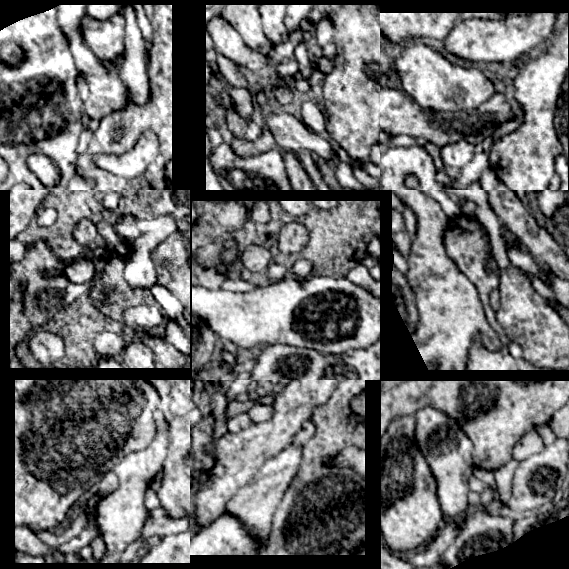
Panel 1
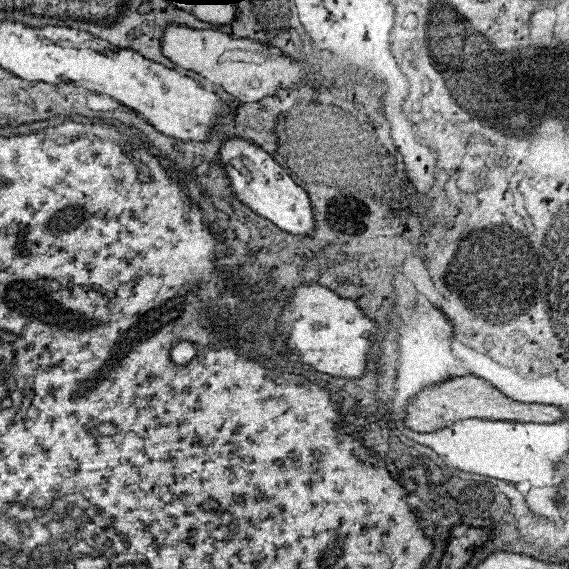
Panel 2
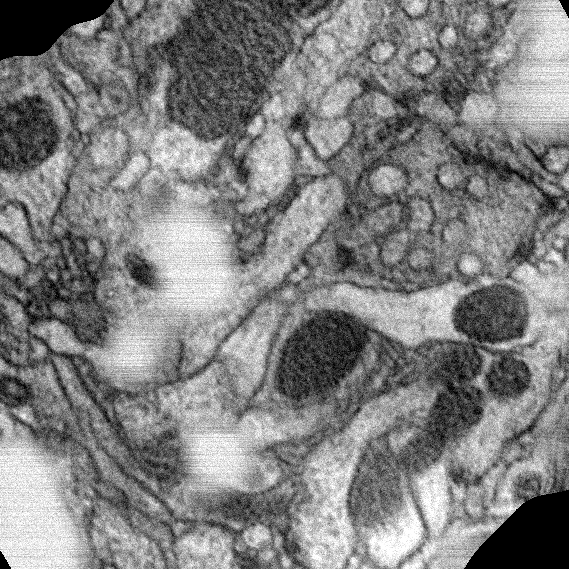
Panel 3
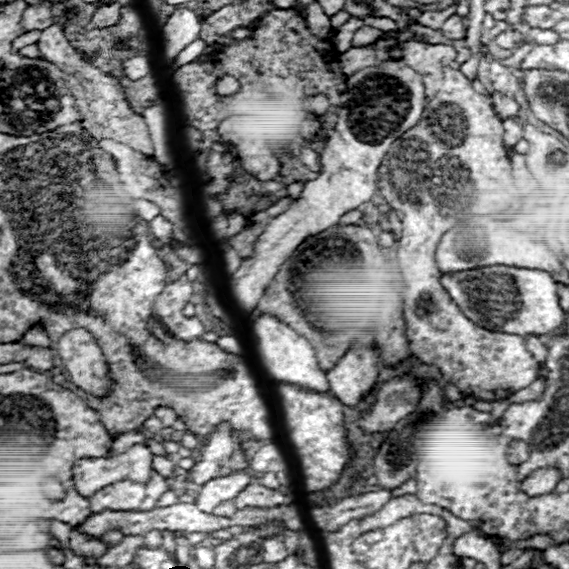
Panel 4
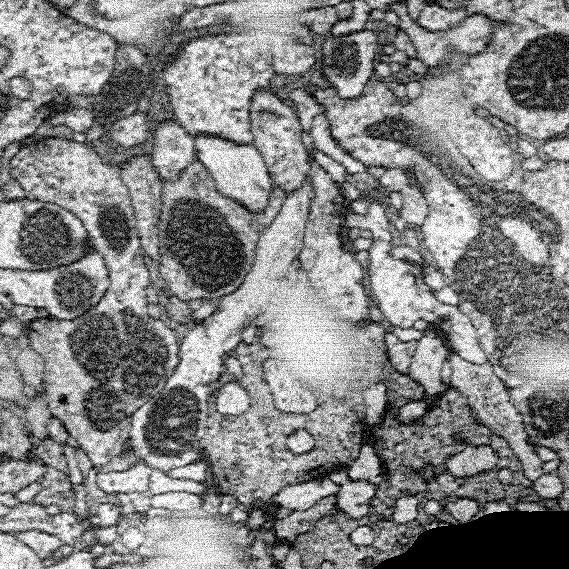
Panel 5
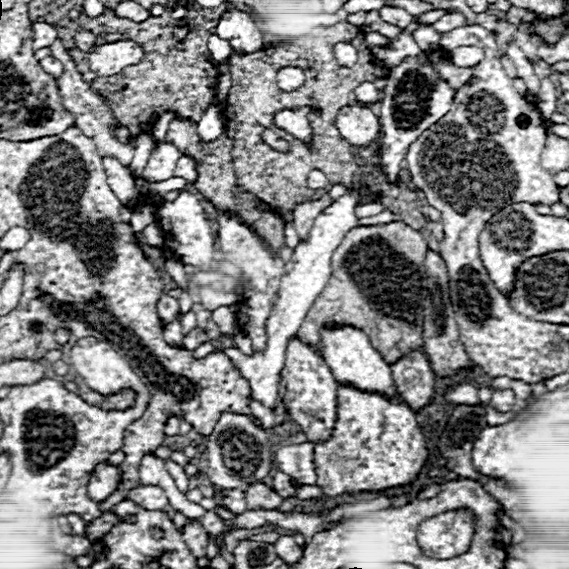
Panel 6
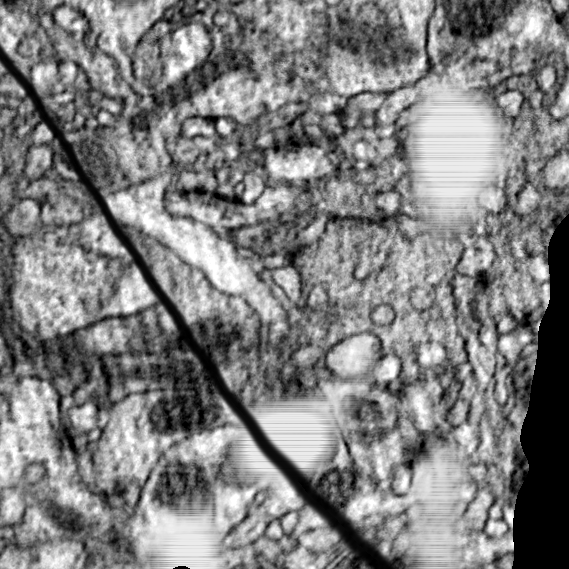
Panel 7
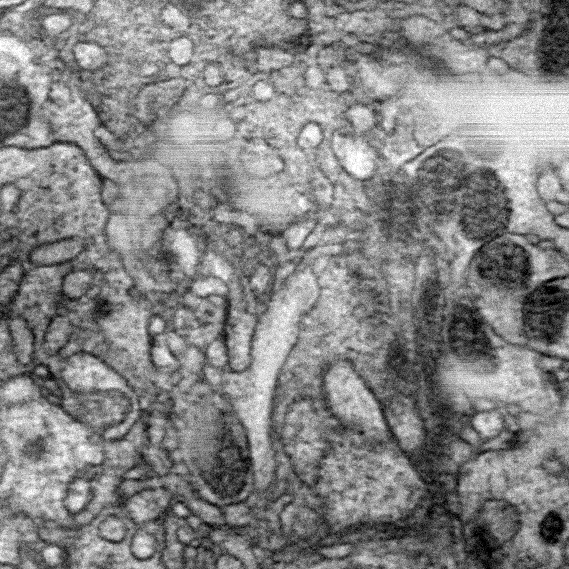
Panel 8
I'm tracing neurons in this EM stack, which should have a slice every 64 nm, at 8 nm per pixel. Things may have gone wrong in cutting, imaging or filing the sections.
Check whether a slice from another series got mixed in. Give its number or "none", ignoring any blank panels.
2

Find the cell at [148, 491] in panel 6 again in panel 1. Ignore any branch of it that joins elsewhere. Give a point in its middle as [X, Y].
[228, 43]

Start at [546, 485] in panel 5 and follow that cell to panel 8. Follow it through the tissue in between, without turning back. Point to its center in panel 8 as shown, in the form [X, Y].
[51, 59]

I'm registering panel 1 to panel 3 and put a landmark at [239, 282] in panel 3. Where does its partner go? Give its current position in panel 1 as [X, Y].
[247, 441]

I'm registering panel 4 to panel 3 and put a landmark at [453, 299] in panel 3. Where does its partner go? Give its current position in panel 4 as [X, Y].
[346, 134]

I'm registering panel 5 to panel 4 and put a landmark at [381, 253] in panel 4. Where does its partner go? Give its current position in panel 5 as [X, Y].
[166, 279]

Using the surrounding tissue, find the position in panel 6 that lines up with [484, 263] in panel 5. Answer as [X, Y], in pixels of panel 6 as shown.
[101, 253]

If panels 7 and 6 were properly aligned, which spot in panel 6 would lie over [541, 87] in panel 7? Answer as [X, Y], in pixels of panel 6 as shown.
[66, 14]

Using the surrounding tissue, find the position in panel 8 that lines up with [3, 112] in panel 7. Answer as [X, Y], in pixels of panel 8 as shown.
[201, 560]

